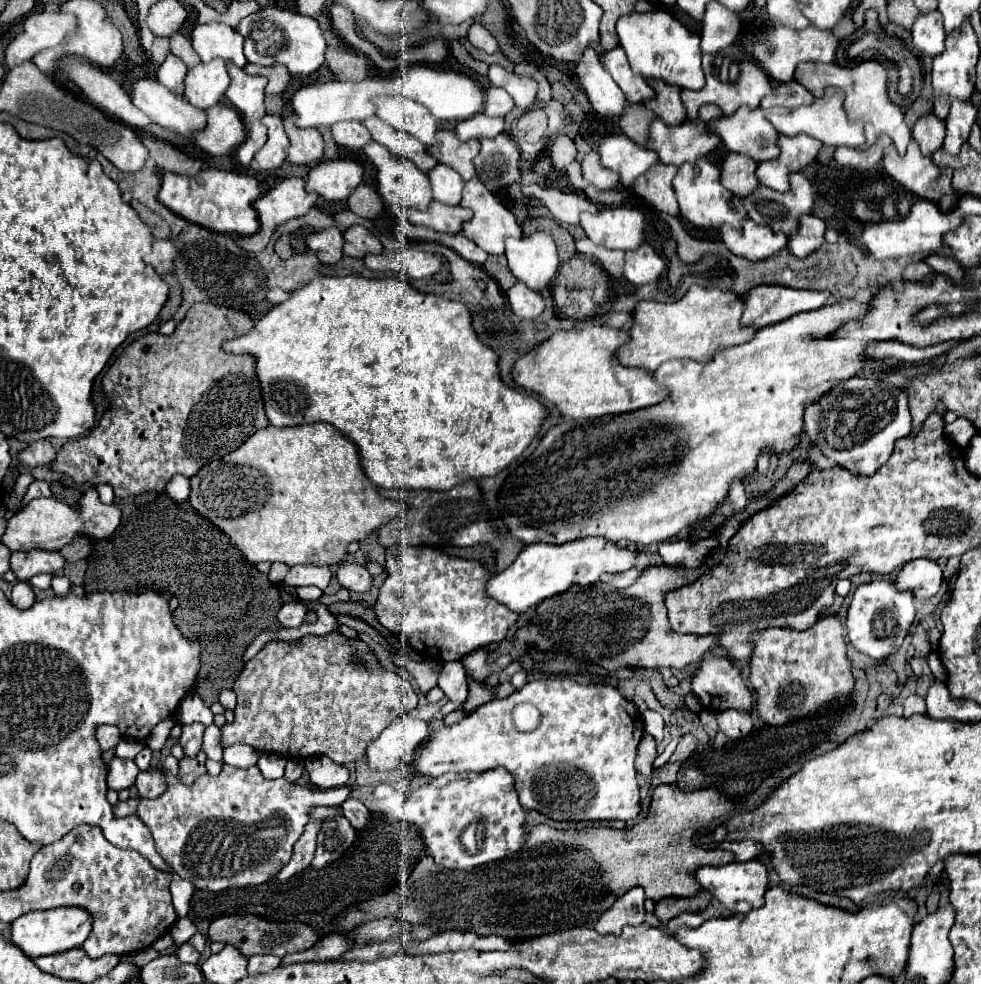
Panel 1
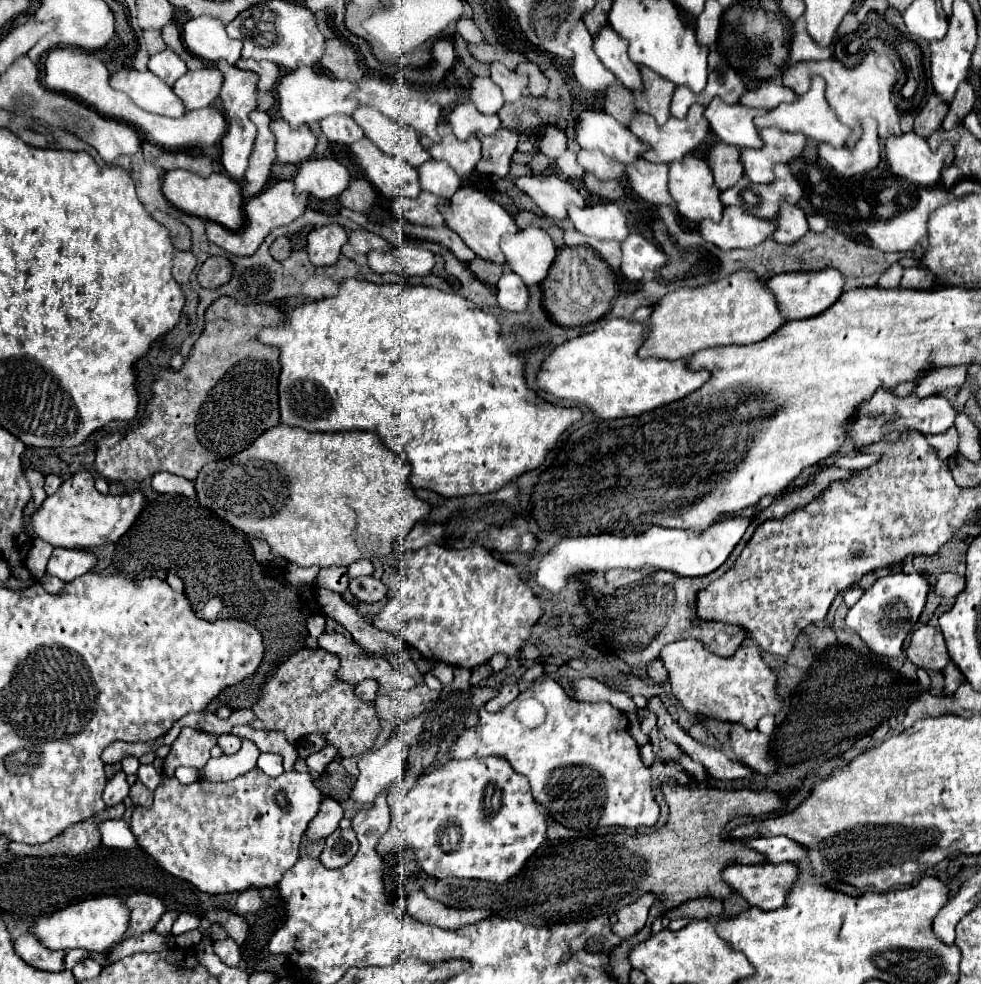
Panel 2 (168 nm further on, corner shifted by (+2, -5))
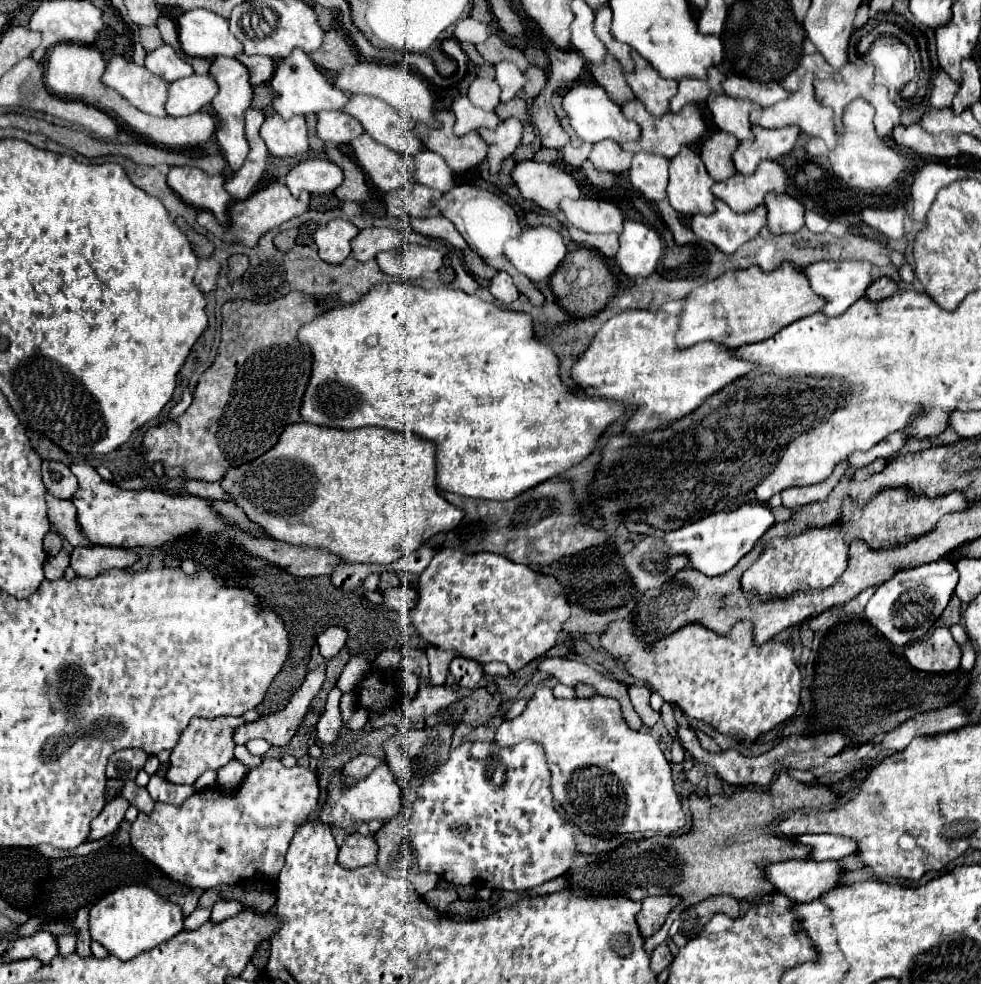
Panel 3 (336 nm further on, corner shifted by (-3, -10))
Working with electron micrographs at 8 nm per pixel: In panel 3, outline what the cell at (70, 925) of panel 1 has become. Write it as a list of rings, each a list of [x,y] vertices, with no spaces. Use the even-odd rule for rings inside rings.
[[[131,884],[109,892],[93,906],[89,914],[89,930],[91,938],[101,942],[109,954],[117,956],[119,960],[133,960],[135,956],[159,946],[175,936],[175,932],[183,930],[183,920],[185,916],[181,906],[165,902],[147,886]]]

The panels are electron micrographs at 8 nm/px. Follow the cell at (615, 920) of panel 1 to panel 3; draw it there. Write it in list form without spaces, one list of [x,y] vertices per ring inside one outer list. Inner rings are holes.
[[[649,896],[643,900],[643,908],[637,914],[639,930],[645,938],[653,936],[665,922],[667,914],[679,904],[679,896]]]

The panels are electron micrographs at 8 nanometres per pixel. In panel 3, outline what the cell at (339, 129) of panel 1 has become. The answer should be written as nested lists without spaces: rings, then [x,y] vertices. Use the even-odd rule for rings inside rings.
[[[341,110],[317,114],[317,136],[323,142],[347,144],[359,134],[363,134],[363,126],[359,124],[359,120]]]

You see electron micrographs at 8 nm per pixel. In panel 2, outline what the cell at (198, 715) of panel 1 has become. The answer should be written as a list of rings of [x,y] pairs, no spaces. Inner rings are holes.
[[[218,735],[216,745],[222,749],[224,755],[234,755],[240,751],[240,737],[236,735]]]

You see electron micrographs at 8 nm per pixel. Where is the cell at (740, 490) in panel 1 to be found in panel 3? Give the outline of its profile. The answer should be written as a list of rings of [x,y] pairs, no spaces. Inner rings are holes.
[[[741,504],[735,510],[713,512],[707,518],[687,524],[679,530],[665,532],[663,540],[671,550],[687,552],[689,564],[695,570],[707,576],[717,576],[729,572],[773,524],[775,524],[775,516],[767,504]]]

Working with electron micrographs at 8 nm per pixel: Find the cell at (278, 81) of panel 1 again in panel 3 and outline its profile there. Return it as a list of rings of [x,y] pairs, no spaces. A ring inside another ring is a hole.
[[[239,54],[237,60],[247,66],[249,80],[251,80],[253,86],[271,80],[273,70],[275,70],[275,62],[269,56],[245,56],[245,54]]]

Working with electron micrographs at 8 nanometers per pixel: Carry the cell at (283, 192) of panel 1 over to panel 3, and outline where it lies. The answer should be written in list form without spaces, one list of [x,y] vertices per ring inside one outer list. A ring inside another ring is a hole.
[[[275,182],[275,184],[269,184],[269,186],[265,186],[265,188],[255,190],[255,192],[253,192],[249,198],[245,198],[245,200],[235,200],[235,202],[231,202],[229,212],[227,212],[227,224],[225,224],[225,226],[219,224],[217,218],[215,218],[211,212],[207,212],[207,210],[199,210],[199,214],[197,214],[197,224],[203,226],[205,230],[209,230],[211,234],[215,234],[215,236],[221,238],[221,240],[239,242],[239,244],[245,244],[245,246],[255,246],[257,240],[259,240],[265,232],[269,232],[269,230],[277,228],[279,224],[283,224],[283,222],[287,222],[287,220],[303,214],[307,208],[309,208],[309,194],[307,194],[307,192],[301,194],[299,198],[295,198],[283,184],[277,184],[277,182]]]

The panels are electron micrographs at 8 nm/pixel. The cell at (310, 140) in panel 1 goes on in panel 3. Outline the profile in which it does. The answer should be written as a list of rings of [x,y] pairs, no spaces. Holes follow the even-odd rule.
[[[279,114],[267,116],[261,126],[261,138],[273,156],[295,156],[309,152],[303,116],[293,116],[291,120],[283,120]]]

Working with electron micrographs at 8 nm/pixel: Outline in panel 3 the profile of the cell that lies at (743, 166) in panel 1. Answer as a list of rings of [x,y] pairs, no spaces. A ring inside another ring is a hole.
[[[717,130],[705,138],[701,146],[701,160],[715,182],[727,180],[737,172],[731,158],[735,148],[737,148],[737,140],[727,132]]]

